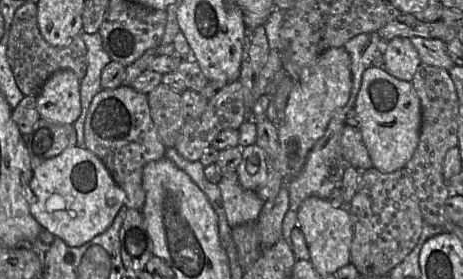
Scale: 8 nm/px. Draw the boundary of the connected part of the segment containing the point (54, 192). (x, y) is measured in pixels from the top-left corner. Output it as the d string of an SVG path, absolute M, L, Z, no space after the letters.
M77 145L66 148L58 156L36 167L29 186L35 193L30 204L32 216L43 229L61 238L70 247L82 246L105 232L126 202L126 193L115 183L103 162L86 147Z

